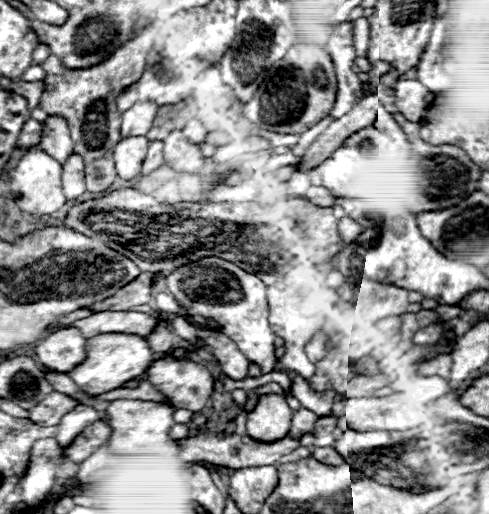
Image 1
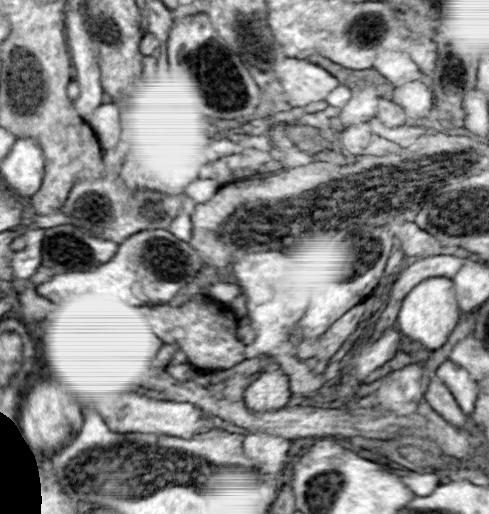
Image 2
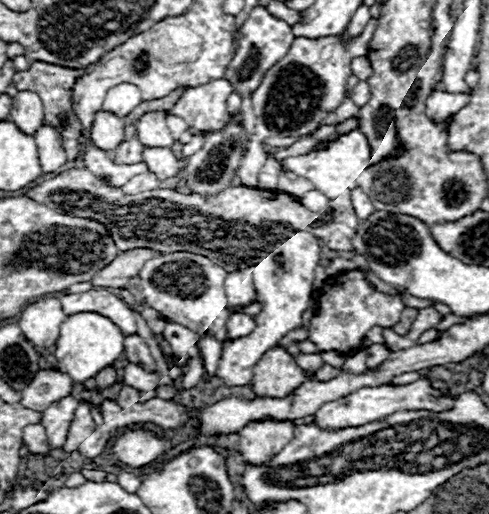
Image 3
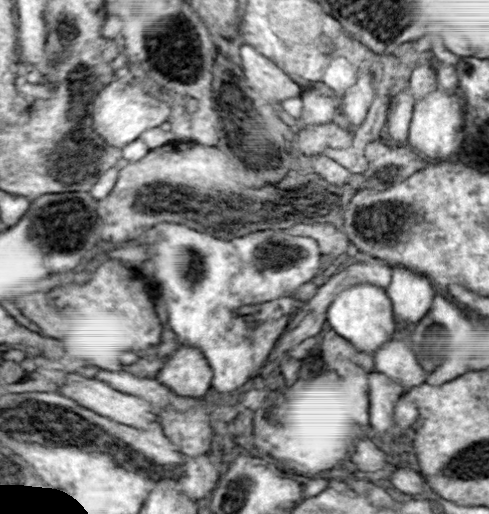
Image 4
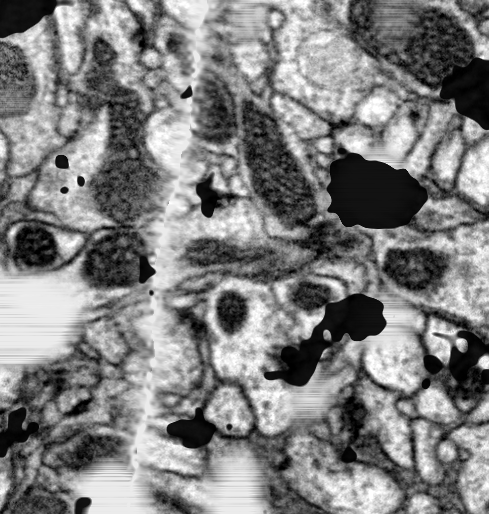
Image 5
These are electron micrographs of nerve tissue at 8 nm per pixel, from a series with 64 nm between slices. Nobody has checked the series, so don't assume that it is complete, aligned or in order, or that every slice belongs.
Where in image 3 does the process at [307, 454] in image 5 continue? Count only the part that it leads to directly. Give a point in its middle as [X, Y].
[136, 448]

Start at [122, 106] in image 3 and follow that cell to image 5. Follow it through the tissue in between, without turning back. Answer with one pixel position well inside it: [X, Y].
[379, 107]

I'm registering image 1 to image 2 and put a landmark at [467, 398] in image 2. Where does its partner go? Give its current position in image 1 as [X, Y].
[64, 436]

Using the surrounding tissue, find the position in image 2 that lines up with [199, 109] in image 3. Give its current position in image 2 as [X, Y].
[312, 86]

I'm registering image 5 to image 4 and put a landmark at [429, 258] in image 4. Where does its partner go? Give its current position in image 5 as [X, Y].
[468, 309]

